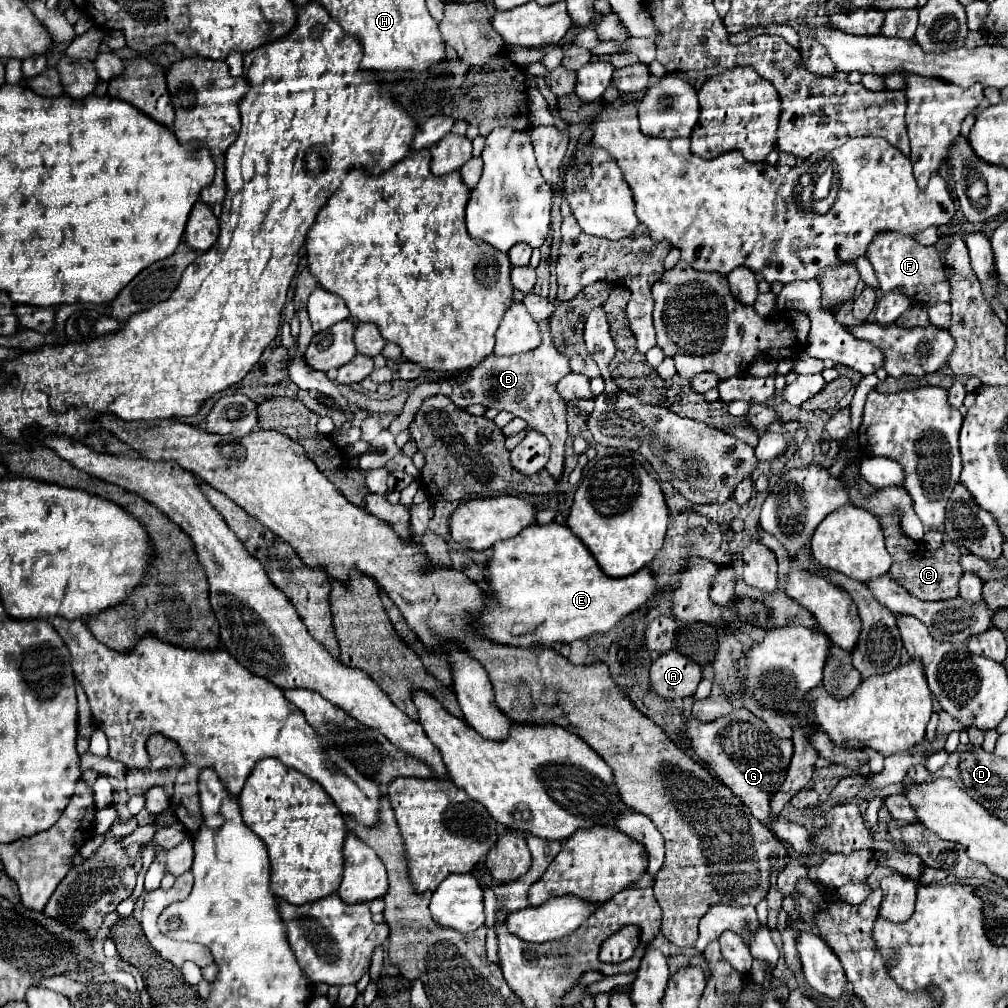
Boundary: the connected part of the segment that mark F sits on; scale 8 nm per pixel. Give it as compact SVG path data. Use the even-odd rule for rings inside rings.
M884 232L884 236L878 234L870 244L868 260L874 266L882 292L900 290L912 300L928 306L936 302L950 302L950 282L940 252L934 246L922 246L914 238L898 232Z

